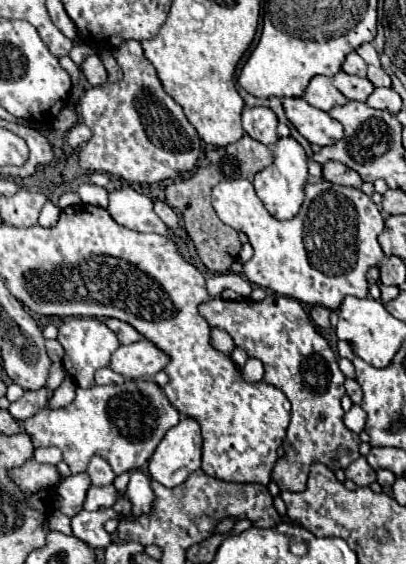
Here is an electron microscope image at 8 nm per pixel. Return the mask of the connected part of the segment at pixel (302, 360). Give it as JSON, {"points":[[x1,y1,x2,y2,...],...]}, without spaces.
{"points":[[269,292,263,302,251,298,223,300,211,298,199,304,199,314,211,328,225,330,237,348,243,348,249,358,263,362,265,374,261,382,281,388,291,402,291,422,283,440,285,456,281,456,271,472,271,478,281,490,305,490,309,464,323,462,327,468,347,468,357,460,361,438,343,424,341,398,345,396,345,376,337,366,327,340,317,334,309,314,303,306,287,296]]}

